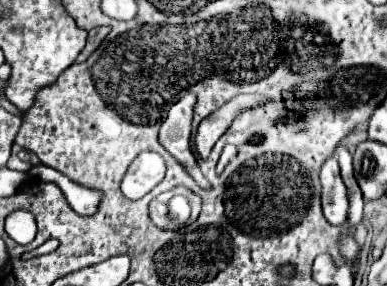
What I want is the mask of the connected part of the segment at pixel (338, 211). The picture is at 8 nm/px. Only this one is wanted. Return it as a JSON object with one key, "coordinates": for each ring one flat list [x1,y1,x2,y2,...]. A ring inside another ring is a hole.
{"coordinates":[[329,156,321,166,321,204,323,216,329,224,341,226,347,220,347,190,339,176,339,164]]}

